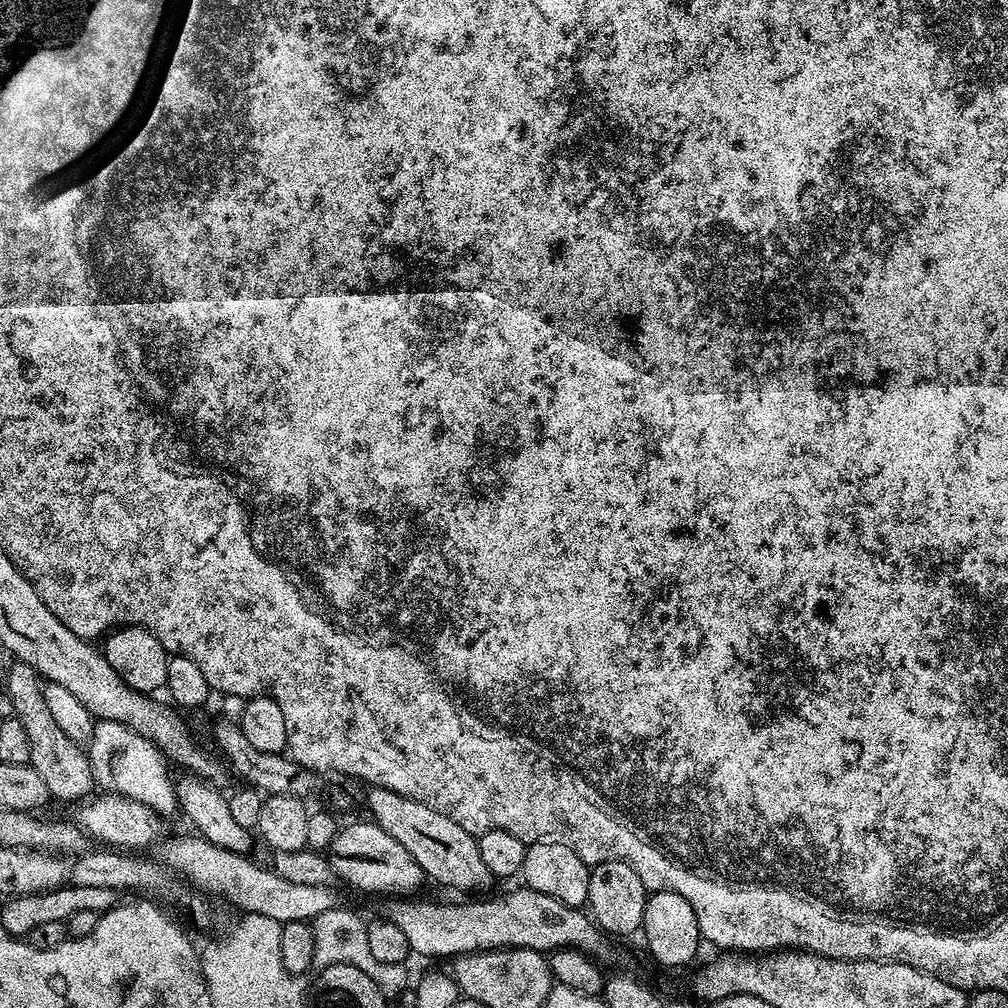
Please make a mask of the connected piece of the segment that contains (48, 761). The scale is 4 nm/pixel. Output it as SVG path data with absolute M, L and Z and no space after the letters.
M12 662L8 668L6 696L12 701L11 715L16 716L18 722L22 722L22 726L26 729L26 739L30 742L28 763L34 770L38 770L38 778L46 782L46 790L50 790L53 801L83 801L91 797L97 787L87 751L79 743L67 737L55 724L54 717L46 706L43 692L42 678L29 664Z

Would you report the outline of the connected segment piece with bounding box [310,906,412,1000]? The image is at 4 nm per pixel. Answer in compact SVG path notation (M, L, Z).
M337 906L323 911L311 922L314 930L314 962L315 969L325 968L328 965L353 965L362 973L369 975L378 986L385 999L397 999L401 993L409 989L412 977L408 974L408 966L403 963L382 963L378 958L371 956L370 940L367 921L356 913Z

